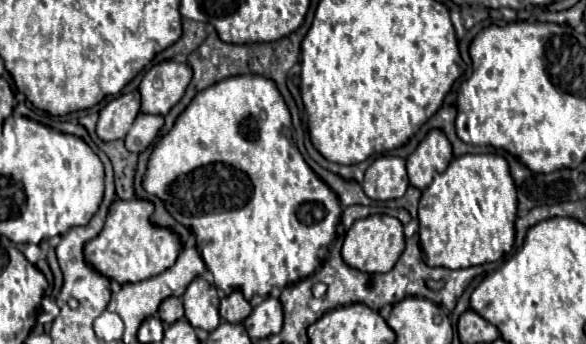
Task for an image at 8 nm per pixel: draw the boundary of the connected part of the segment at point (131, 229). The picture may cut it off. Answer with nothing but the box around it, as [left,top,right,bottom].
[85,198,181,284]

